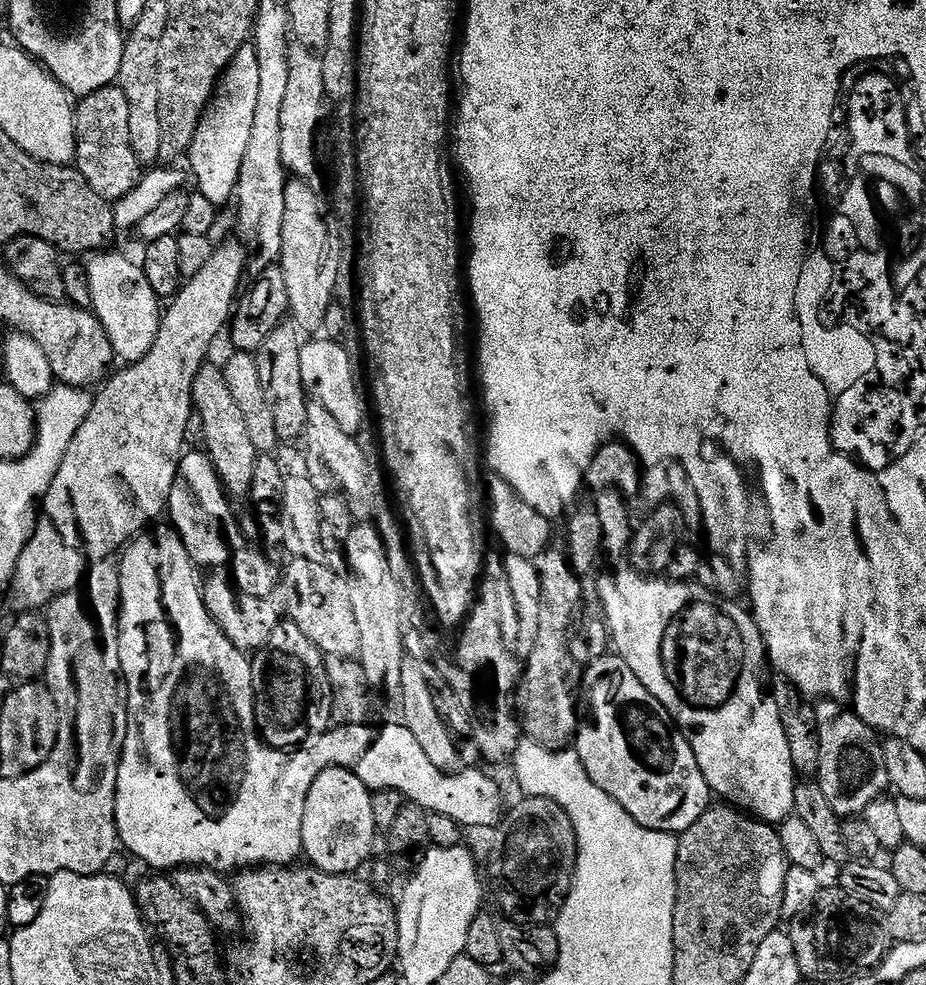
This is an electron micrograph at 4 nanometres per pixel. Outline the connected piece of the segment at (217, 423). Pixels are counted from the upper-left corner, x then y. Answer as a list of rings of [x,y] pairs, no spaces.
[[[205,366],[198,370],[192,387],[192,406],[195,415],[198,417],[198,424],[200,420],[200,428],[204,431],[205,445],[203,444],[203,447],[212,460],[218,478],[224,483],[225,491],[234,498],[237,498],[236,496],[247,497],[252,490],[254,466],[258,454],[254,450],[254,442],[250,438],[250,434],[246,434],[246,421],[242,415],[242,409],[238,407],[238,402],[234,402],[234,394],[230,394],[230,386],[226,386],[223,367]]]

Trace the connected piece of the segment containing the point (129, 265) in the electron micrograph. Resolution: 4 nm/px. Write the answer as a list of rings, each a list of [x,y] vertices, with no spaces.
[[[97,251],[86,260],[91,311],[102,322],[106,338],[110,338],[113,357],[117,361],[124,360],[120,362],[125,365],[137,364],[150,354],[150,346],[154,346],[154,338],[158,338],[162,300],[154,294],[150,282],[146,282],[146,274],[137,261],[135,264],[120,252],[108,251]]]

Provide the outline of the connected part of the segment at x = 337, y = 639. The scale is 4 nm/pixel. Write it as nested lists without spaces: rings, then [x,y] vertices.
[[[292,558],[287,561],[287,566],[282,572],[282,592],[288,595],[288,612],[286,608],[286,616],[291,623],[298,626],[298,630],[302,630],[302,634],[306,634],[306,638],[310,638],[310,642],[314,642],[314,646],[319,652],[324,653],[325,656],[351,656],[353,658],[359,657],[360,647],[358,646],[358,621],[354,619],[354,605],[350,602],[350,594],[352,593],[352,586],[347,575],[330,570],[330,566],[321,566],[318,562],[310,562],[307,558]]]

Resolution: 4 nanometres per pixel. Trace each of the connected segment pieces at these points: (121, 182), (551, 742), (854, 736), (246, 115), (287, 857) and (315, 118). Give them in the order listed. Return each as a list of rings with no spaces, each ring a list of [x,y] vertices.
[[[118,84],[103,87],[102,90],[83,97],[79,101],[75,113],[75,167],[99,197],[113,204],[125,197],[142,175],[142,165],[130,143],[130,106],[125,91]]]
[[[549,550],[539,557],[538,567],[540,570],[540,581],[542,582],[542,615],[539,616],[538,622],[540,623],[540,629],[538,630],[538,642],[534,642],[534,650],[526,658],[526,667],[523,669],[522,676],[525,681],[532,680],[532,697],[528,700],[528,709],[524,712],[524,728],[531,739],[539,742],[543,748],[551,748],[553,750],[564,750],[569,747],[575,741],[576,733],[578,731],[578,716],[576,720],[576,700],[578,704],[578,693],[582,688],[582,672],[581,669],[574,662],[574,658],[570,654],[570,646],[568,645],[568,628],[572,625],[572,617],[575,616],[580,600],[580,584],[582,584],[581,577],[576,575],[572,565],[569,564],[567,555],[563,551],[555,552],[555,550]]]
[[[820,700],[819,703],[815,705],[815,710],[817,714],[818,736],[821,739],[821,760],[818,782],[822,786],[822,794],[826,794],[826,799],[829,800],[830,806],[834,806],[834,814],[838,814],[841,818],[859,817],[875,800],[881,799],[881,797],[887,793],[884,791],[889,791],[890,788],[888,775],[886,774],[886,758],[884,757],[884,746],[881,737],[869,724],[862,722],[862,718],[858,718],[858,714],[854,714],[851,708],[839,704],[837,700]]]
[[[249,42],[234,54],[224,69],[216,86],[212,103],[204,110],[194,142],[188,149],[187,163],[192,163],[196,175],[195,186],[213,204],[223,206],[236,195],[238,174],[242,170],[242,158],[246,158],[246,146],[254,127],[254,109],[258,106],[258,54],[255,43]]]
[[[165,526],[160,528],[157,532],[153,530],[145,531],[143,534],[137,536],[123,549],[122,557],[124,561],[119,561],[118,567],[120,569],[120,641],[118,642],[118,654],[120,655],[120,665],[124,671],[124,683],[128,685],[128,733],[124,739],[124,753],[120,755],[120,769],[118,770],[118,786],[116,787],[116,834],[119,843],[123,845],[125,849],[135,859],[140,859],[142,863],[149,864],[152,870],[175,870],[185,866],[199,866],[201,868],[214,868],[221,874],[228,874],[231,868],[235,870],[247,870],[253,866],[292,866],[297,863],[296,859],[301,859],[304,851],[304,843],[302,842],[302,818],[304,817],[304,811],[306,810],[306,798],[310,794],[310,786],[314,786],[314,782],[318,778],[318,774],[322,774],[327,768],[344,768],[347,772],[353,772],[355,776],[363,784],[368,787],[369,790],[375,790],[378,792],[385,792],[386,790],[394,790],[395,792],[401,792],[405,798],[409,801],[412,800],[420,808],[425,808],[428,814],[436,813],[438,815],[446,815],[451,819],[457,821],[460,827],[464,830],[469,828],[492,828],[495,829],[497,825],[501,823],[502,813],[505,811],[504,800],[500,797],[500,788],[487,776],[486,773],[482,772],[479,767],[465,767],[463,770],[457,771],[455,774],[451,772],[443,772],[438,770],[438,766],[434,766],[434,762],[430,762],[430,758],[426,758],[426,753],[423,752],[422,746],[418,746],[418,738],[414,738],[414,734],[410,734],[410,730],[405,728],[403,723],[396,722],[396,724],[388,724],[385,728],[376,728],[377,726],[369,726],[366,724],[341,724],[333,727],[331,730],[324,733],[323,736],[319,737],[311,745],[312,752],[304,752],[308,750],[281,750],[278,748],[272,748],[269,744],[265,744],[258,735],[258,729],[256,726],[256,695],[254,694],[254,682],[252,681],[252,660],[249,659],[245,653],[241,652],[240,649],[234,646],[234,642],[230,642],[230,638],[226,638],[226,634],[216,625],[216,619],[213,618],[206,610],[204,605],[204,594],[201,585],[196,584],[196,572],[198,573],[197,565],[193,564],[190,554],[186,550],[186,546],[182,542],[182,538],[175,532],[171,527]]]
[[[293,43],[288,49],[290,62],[290,75],[286,85],[286,99],[282,101],[282,162],[285,173],[291,174],[295,179],[305,182],[315,181],[316,176],[316,127],[324,116],[324,111],[329,111],[330,101],[326,94],[326,82],[322,82],[322,62],[320,56],[311,48]]]

